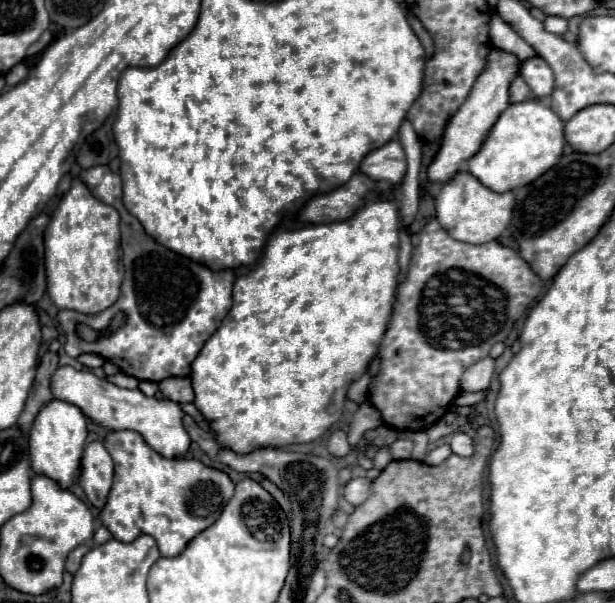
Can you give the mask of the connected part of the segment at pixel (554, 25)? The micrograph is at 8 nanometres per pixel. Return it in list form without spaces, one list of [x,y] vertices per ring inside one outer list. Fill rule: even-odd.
[[[547,16],[547,18],[543,20],[543,26],[545,26],[547,32],[551,32],[551,34],[563,34],[563,32],[567,30],[567,24],[569,24],[569,20],[557,18],[557,16]]]

